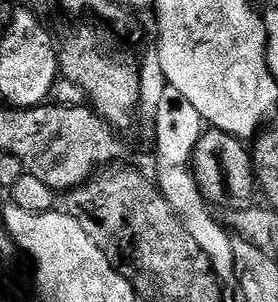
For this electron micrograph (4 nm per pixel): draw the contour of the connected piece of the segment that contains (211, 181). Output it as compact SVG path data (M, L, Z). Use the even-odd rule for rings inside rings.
M208 129L203 132L197 148L194 149L191 173L206 203L216 209L221 207L221 212L250 209L257 202L257 172L252 166L249 148L241 140L227 135L224 131Z

